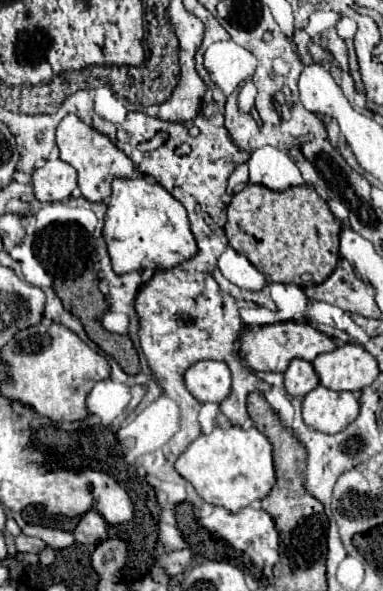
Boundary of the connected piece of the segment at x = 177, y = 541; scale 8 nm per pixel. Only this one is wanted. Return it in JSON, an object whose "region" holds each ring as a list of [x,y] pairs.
{"region":[[[160,520],[158,529],[159,539],[166,551],[181,550],[188,547],[178,528],[170,526]]]}

